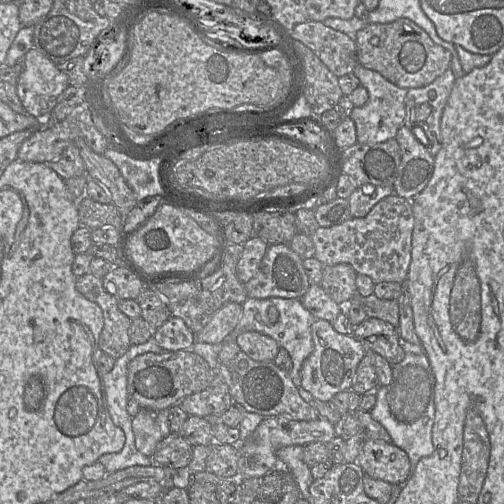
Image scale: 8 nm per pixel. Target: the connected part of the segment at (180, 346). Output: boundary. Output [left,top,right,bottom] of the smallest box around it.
[153,316,196,351]

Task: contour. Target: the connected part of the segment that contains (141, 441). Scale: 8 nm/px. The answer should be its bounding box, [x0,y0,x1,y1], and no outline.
[132,408,171,457]

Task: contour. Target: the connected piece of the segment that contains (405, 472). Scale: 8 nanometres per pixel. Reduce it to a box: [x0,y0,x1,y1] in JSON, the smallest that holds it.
[356,439,411,485]

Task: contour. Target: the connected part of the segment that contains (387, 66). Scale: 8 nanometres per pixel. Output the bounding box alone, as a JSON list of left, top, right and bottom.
[354,18,451,88]

